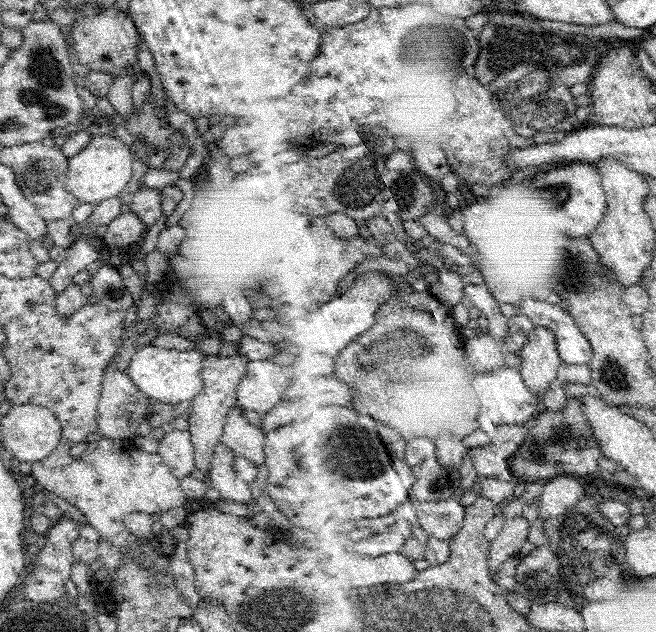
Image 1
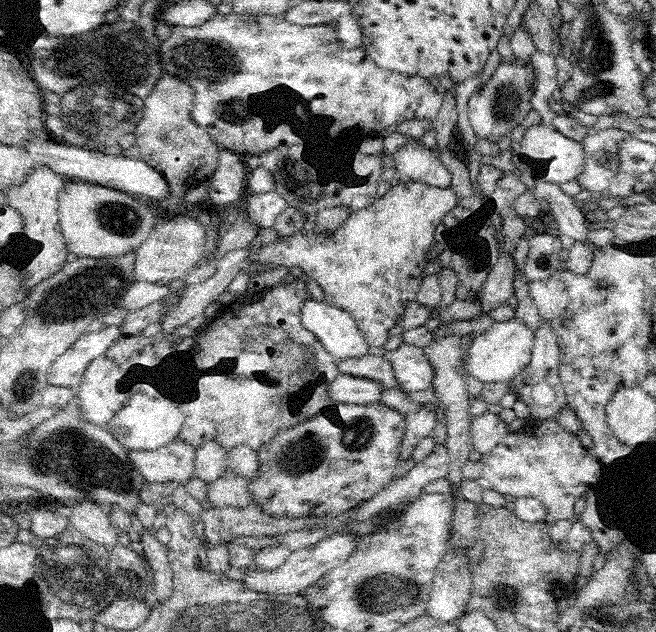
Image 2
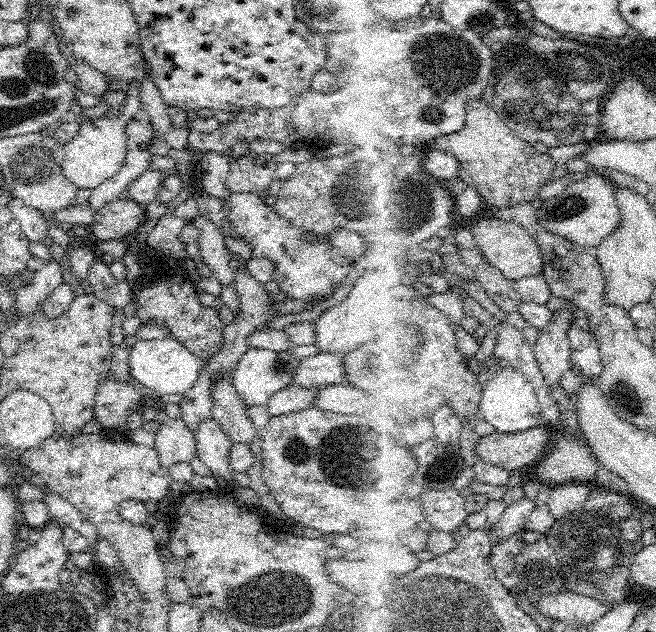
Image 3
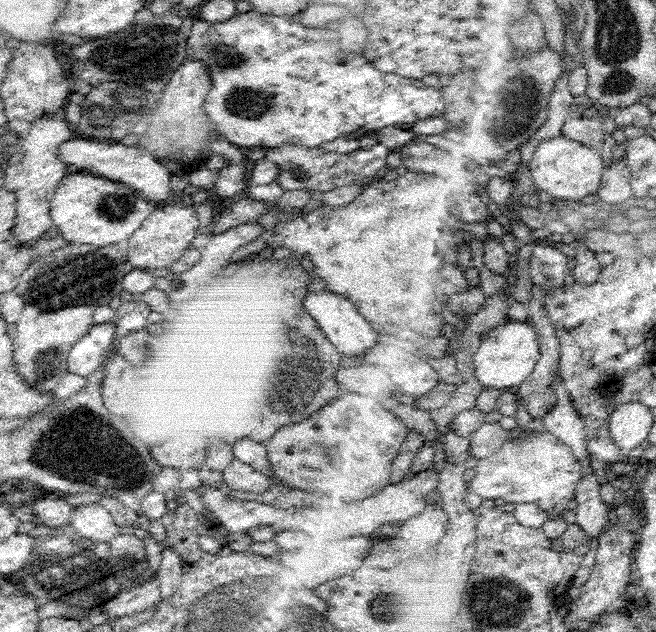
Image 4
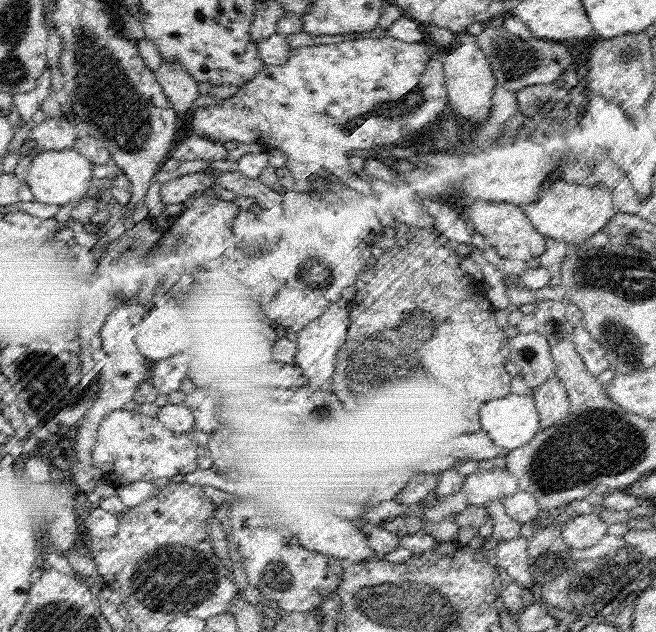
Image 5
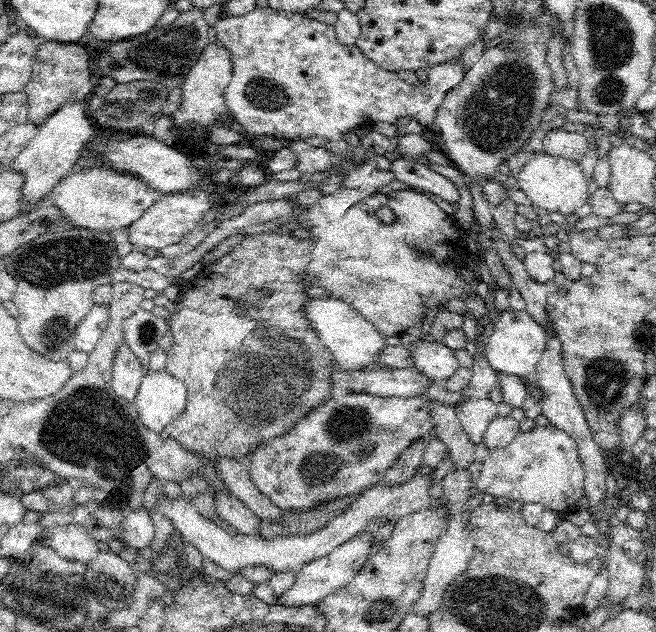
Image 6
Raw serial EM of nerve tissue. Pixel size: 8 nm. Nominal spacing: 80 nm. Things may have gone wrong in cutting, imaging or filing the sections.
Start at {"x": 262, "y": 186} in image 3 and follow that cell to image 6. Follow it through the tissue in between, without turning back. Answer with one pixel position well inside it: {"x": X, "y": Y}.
{"x": 412, "y": 173}

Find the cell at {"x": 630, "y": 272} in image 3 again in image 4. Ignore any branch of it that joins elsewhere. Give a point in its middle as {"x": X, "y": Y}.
{"x": 35, "y": 171}

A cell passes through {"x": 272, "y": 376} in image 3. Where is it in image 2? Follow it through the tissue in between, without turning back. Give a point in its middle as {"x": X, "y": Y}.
{"x": 413, "y": 371}

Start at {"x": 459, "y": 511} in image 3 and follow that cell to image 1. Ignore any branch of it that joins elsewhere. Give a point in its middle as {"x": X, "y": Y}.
{"x": 443, "y": 519}

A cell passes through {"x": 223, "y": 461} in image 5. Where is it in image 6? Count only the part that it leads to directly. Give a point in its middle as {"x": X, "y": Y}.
{"x": 461, "y": 450}

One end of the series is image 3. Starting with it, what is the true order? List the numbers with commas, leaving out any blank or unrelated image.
3, 1, 2, 4, 6, 5

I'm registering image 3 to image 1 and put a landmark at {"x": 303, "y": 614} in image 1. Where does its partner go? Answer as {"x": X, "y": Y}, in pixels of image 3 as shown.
{"x": 295, "y": 603}

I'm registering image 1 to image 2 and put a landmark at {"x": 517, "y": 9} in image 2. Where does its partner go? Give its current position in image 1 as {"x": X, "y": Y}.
{"x": 133, "y": 26}

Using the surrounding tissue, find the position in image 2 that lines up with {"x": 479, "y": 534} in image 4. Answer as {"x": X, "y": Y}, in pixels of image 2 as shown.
{"x": 484, "y": 525}

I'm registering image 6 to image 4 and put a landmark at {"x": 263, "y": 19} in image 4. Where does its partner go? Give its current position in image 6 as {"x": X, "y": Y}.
{"x": 272, "y": 14}

